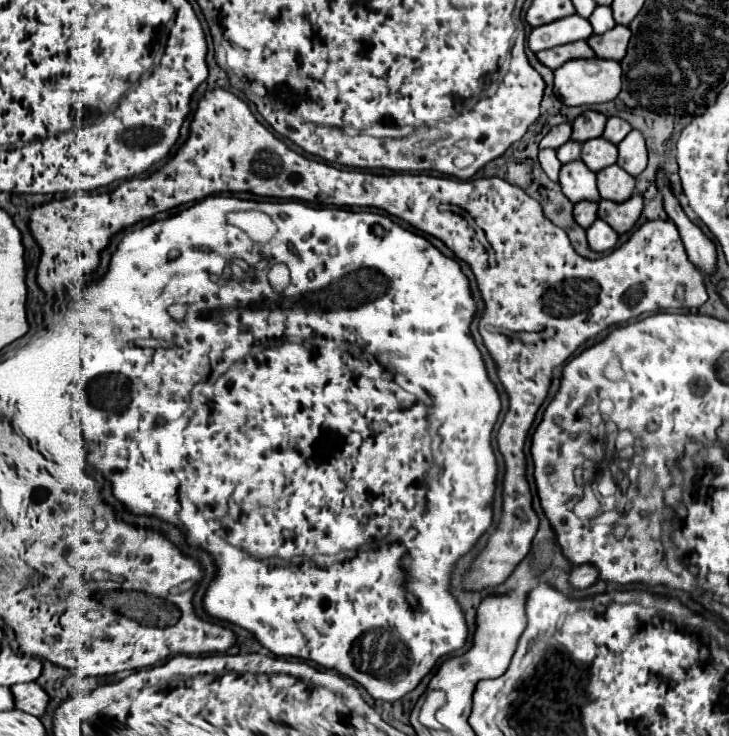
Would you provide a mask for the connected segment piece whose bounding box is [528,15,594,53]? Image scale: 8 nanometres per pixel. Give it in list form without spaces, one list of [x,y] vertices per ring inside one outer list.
[[[570,15],[570,17],[558,19],[550,25],[540,25],[536,29],[532,29],[532,33],[528,35],[528,47],[534,53],[538,53],[542,49],[552,49],[558,45],[588,39],[592,33],[594,31],[592,31],[588,19],[582,19],[580,15]]]

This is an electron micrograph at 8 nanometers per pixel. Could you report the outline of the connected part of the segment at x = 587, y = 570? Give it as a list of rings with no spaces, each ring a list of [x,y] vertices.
[[[576,567],[574,571],[570,571],[568,583],[572,589],[586,589],[596,579],[598,579],[598,571],[594,571],[594,567]]]

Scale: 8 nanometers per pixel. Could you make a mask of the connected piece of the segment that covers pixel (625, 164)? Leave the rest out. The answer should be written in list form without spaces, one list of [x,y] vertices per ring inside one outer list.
[[[630,131],[622,143],[618,143],[618,165],[632,177],[646,169],[646,145],[640,131]]]

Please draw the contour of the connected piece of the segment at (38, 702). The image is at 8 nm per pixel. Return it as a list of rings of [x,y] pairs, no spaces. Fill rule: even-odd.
[[[18,683],[14,687],[10,687],[12,695],[14,695],[14,705],[16,709],[30,713],[34,717],[42,717],[46,705],[48,705],[48,695],[46,691],[38,685],[38,683]]]

